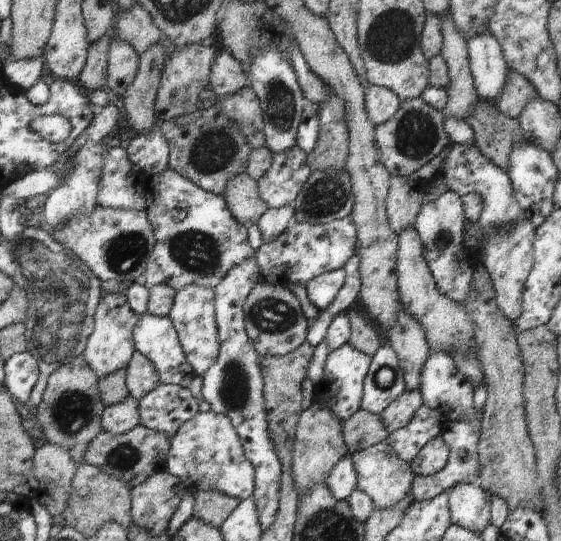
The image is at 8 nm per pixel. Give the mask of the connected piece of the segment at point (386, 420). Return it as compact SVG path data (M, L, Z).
M404 391L386 407L386 410L383 410L380 418L386 430L393 433L400 427L406 426L422 405L423 398L420 391Z

